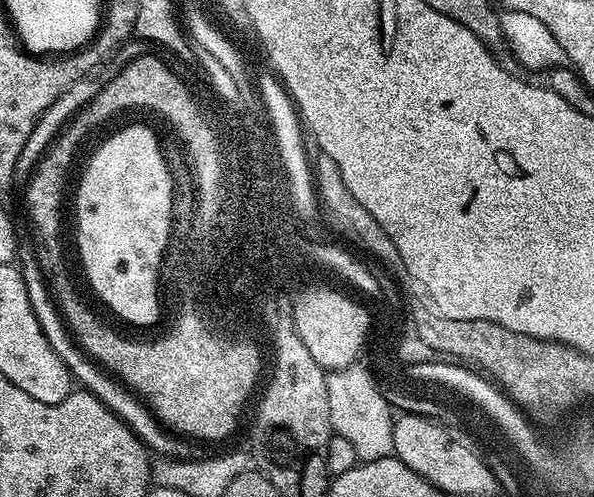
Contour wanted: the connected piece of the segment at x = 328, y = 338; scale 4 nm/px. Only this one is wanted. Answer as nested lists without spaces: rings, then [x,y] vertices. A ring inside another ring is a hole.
[[[310,286],[302,290],[298,298],[293,299],[294,313],[298,316],[296,332],[304,340],[312,360],[322,365],[327,372],[343,370],[359,361],[358,353],[366,342],[366,334],[371,333],[371,311],[353,302],[346,294],[338,290],[329,290],[326,286]]]

